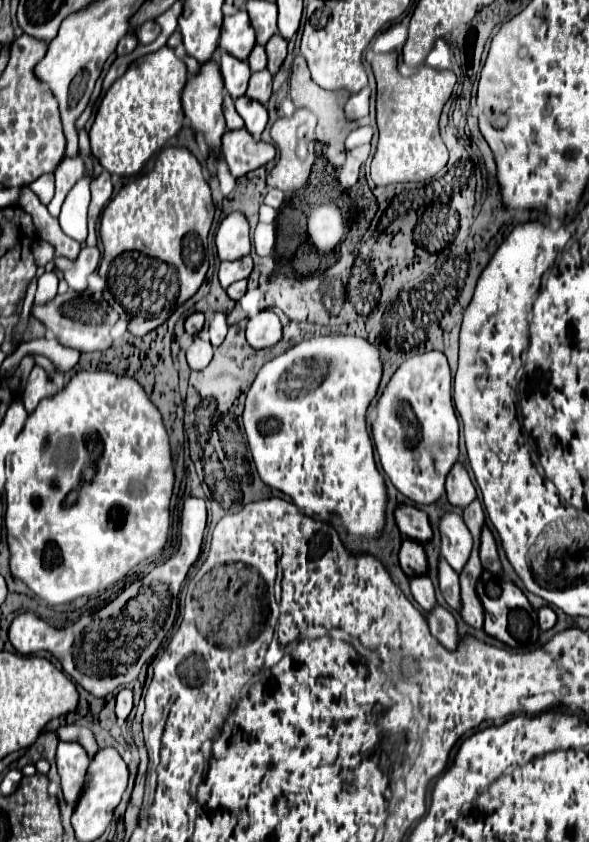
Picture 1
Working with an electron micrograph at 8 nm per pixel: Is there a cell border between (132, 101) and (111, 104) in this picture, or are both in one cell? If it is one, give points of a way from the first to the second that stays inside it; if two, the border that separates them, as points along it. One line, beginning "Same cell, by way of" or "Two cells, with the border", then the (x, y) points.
Same cell, by way of (121, 99)

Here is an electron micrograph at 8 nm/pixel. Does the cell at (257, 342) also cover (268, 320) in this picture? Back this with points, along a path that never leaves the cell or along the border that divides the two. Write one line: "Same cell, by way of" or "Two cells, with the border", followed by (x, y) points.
Same cell, by way of (256, 342)

